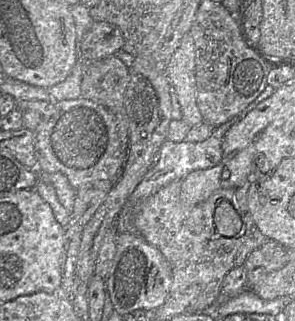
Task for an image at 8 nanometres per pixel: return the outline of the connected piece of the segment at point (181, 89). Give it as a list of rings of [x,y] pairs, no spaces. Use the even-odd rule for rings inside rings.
[[[189,32],[172,55],[165,75],[176,94],[182,120],[190,127],[201,124],[202,116],[196,104],[194,41]]]

